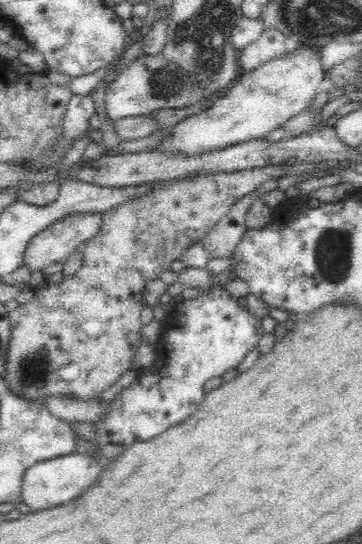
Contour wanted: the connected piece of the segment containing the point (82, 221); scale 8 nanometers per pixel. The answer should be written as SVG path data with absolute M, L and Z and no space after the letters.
M99 211L89 213L69 213L69 215L59 219L56 223L39 231L37 235L28 243L25 257L22 261L22 267L26 267L29 271L49 272L57 263L62 263L67 255L71 255L75 249L94 235L97 235L102 225L103 214Z

